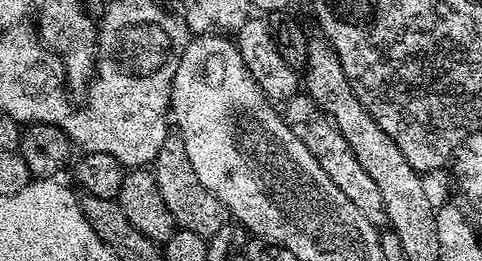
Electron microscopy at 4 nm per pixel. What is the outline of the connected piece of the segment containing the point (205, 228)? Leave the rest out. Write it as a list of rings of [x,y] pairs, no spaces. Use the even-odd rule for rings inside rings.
[[[167,133],[164,144],[160,144],[160,152],[155,156],[152,163],[152,173],[156,184],[160,188],[160,196],[164,196],[164,204],[170,215],[174,217],[174,224],[177,229],[196,232],[202,238],[208,240],[216,232],[220,232],[222,226],[227,225],[226,208],[220,204],[220,200],[216,200],[216,196],[212,196],[212,192],[208,192],[208,188],[204,188],[204,184],[200,184],[200,180],[196,180],[196,176],[192,172],[192,164],[188,164],[188,156],[184,152],[184,140],[178,137],[177,133]]]

